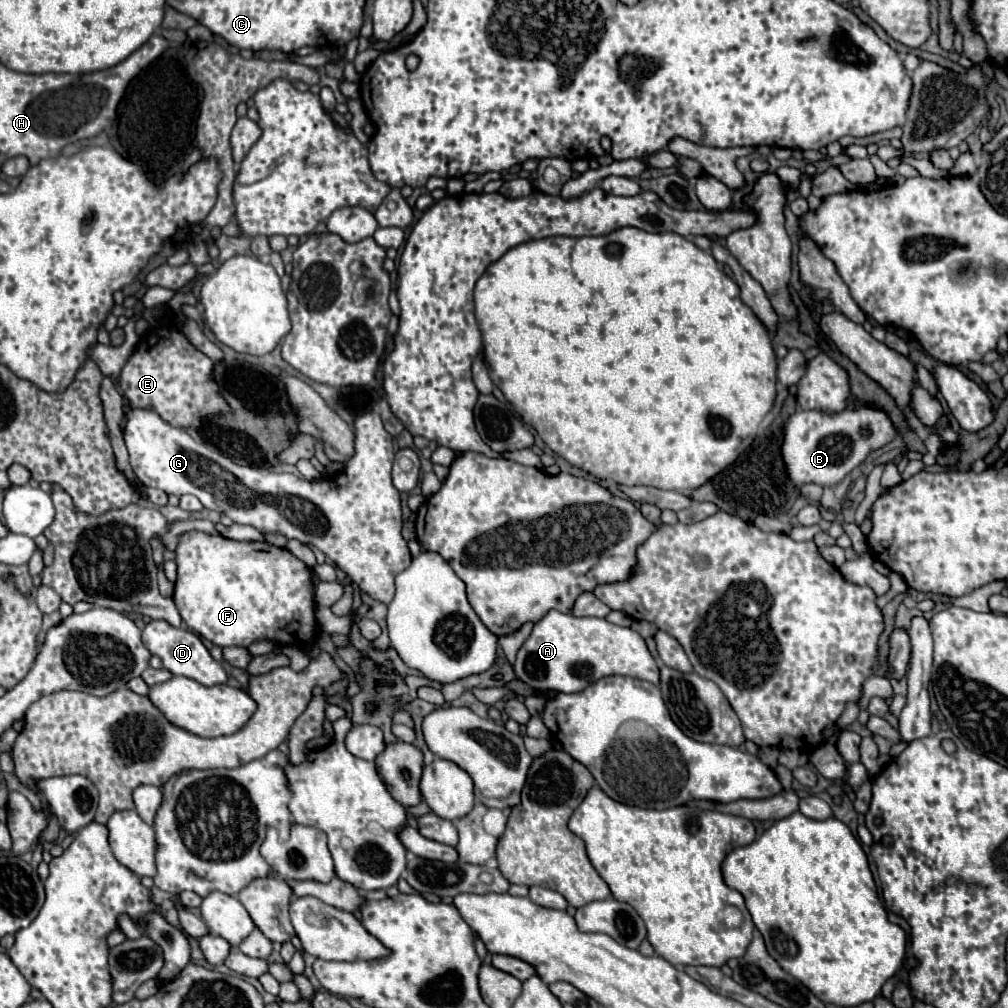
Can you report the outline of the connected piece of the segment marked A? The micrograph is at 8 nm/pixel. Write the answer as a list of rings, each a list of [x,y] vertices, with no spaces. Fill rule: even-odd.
[[[554,609],[548,611],[534,625],[530,637],[518,651],[514,671],[516,671],[518,679],[522,679],[532,689],[538,689],[538,691],[550,689],[550,691],[560,691],[560,693],[580,693],[582,689],[586,689],[586,685],[592,685],[594,681],[598,681],[606,675],[628,675],[628,677],[650,681],[650,683],[658,685],[658,673],[660,673],[656,659],[648,651],[646,641],[638,631],[634,631],[630,627],[620,627],[620,625],[608,623],[606,619],[574,617],[570,613],[560,613]]]

